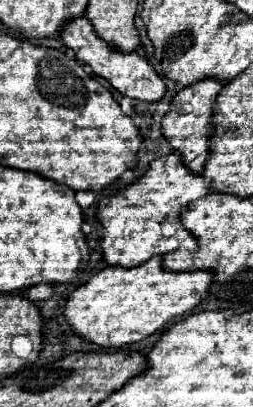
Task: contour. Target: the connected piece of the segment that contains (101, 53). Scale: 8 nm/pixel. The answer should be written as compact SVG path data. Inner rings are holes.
M81 16L77 20L71 20L63 28L61 40L67 48L71 48L75 52L77 60L91 66L91 70L97 76L103 76L105 80L109 80L109 84L117 92L121 92L123 96L129 96L129 98L135 98L135 100L145 100L145 102L159 102L163 98L165 84L163 84L161 76L155 72L155 68L145 58L139 58L137 52L123 54L123 52L117 52L117 50L109 48L101 38L97 38L93 26L89 24L89 20L85 16Z

